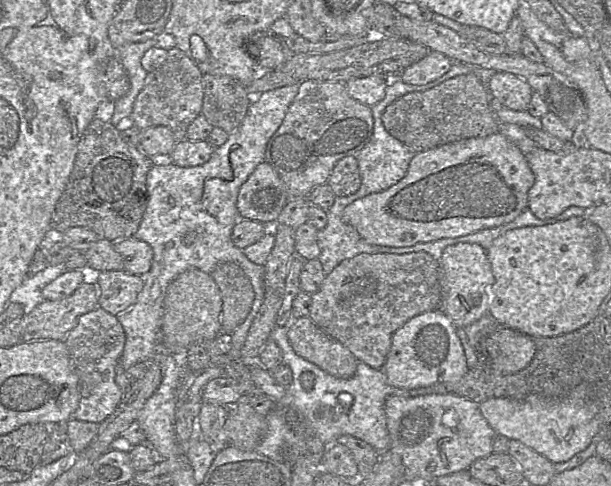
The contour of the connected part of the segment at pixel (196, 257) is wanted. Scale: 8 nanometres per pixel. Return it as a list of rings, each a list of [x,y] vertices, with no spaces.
[[[295,83],[254,96],[241,124],[235,131],[229,134],[224,144],[218,148],[214,148],[210,159],[206,163],[194,167],[180,167],[173,163],[168,165],[153,165],[147,174],[148,203],[134,237],[148,243],[152,247],[152,265],[149,272],[144,276],[144,286],[137,296],[135,303],[116,317],[125,332],[125,345],[120,358],[124,369],[127,371],[137,363],[144,362],[148,364],[149,360],[155,360],[160,365],[162,371],[161,384],[154,394],[145,402],[137,417],[137,422],[145,432],[146,442],[150,442],[154,446],[159,457],[163,460],[173,456],[184,457],[184,446],[182,446],[176,438],[176,409],[182,360],[166,352],[161,343],[163,303],[167,289],[177,276],[191,268],[196,268],[211,274],[218,263],[234,262],[239,265],[248,276],[255,293],[251,311],[246,318],[252,313],[257,314],[260,310],[266,294],[264,265],[251,262],[245,256],[243,250],[237,248],[231,239],[234,226],[244,219],[238,211],[237,199],[241,186],[246,182],[255,168],[264,162],[267,143],[282,124],[290,104],[299,91],[299,86],[300,83]]]

